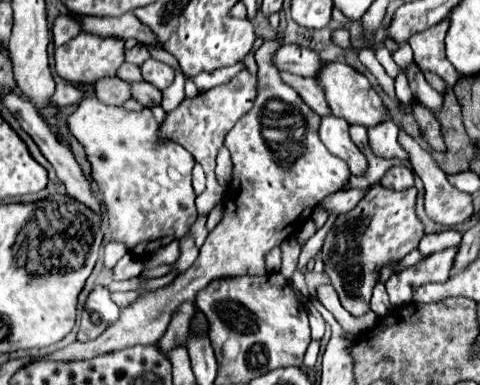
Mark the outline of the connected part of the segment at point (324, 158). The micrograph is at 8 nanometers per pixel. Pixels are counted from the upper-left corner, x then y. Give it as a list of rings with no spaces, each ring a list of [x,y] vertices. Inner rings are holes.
[[[270,39],[270,41],[264,41],[260,49],[256,49],[256,63],[258,63],[258,77],[260,77],[260,89],[258,89],[258,97],[256,97],[256,105],[250,109],[250,113],[246,113],[236,125],[234,129],[226,135],[226,147],[230,149],[232,153],[232,163],[234,163],[234,171],[232,171],[232,179],[230,179],[230,185],[226,189],[226,195],[224,195],[224,217],[222,221],[216,225],[216,229],[208,235],[206,243],[202,245],[200,249],[200,255],[196,259],[196,263],[180,273],[170,285],[162,287],[162,289],[156,289],[156,291],[150,291],[142,297],[138,297],[130,307],[122,309],[122,315],[120,319],[108,329],[104,331],[100,337],[92,339],[92,341],[86,341],[86,343],[80,343],[80,341],[74,341],[72,345],[56,351],[56,353],[50,353],[46,357],[38,357],[38,359],[46,359],[46,361],[56,361],[56,363],[70,363],[70,361],[84,361],[84,359],[92,359],[96,355],[106,355],[106,353],[114,353],[114,351],[120,351],[120,349],[126,349],[126,347],[134,347],[134,345],[152,345],[156,343],[174,311],[180,307],[182,301],[186,299],[194,299],[196,293],[200,289],[204,289],[210,281],[214,279],[220,279],[220,277],[240,277],[240,275],[266,275],[266,263],[264,263],[264,257],[266,253],[272,249],[272,247],[278,247],[282,245],[288,237],[296,235],[302,225],[312,217],[312,211],[316,209],[316,205],[330,193],[336,193],[342,189],[344,181],[350,177],[350,171],[348,171],[348,165],[346,161],[342,161],[340,157],[332,155],[326,145],[320,141],[318,137],[318,127],[320,127],[320,117],[302,101],[302,97],[290,87],[286,85],[284,81],[280,81],[280,73],[274,65],[274,53],[280,49],[280,41],[278,39]],[[294,107],[294,113],[304,113],[304,123],[300,123],[298,119],[298,125],[290,129],[290,139],[294,143],[294,151],[288,151],[286,147],[284,149],[278,149],[272,151],[266,143],[266,139],[262,137],[262,117],[266,113],[278,113],[278,109],[290,109]]]

